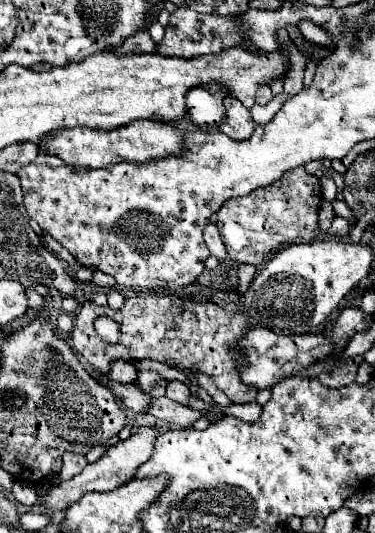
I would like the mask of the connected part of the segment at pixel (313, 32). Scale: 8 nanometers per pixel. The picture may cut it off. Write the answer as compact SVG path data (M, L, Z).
M300 22L298 28L300 28L302 36L306 40L310 40L310 42L316 42L316 44L332 44L332 38L320 26L316 26L314 22Z

